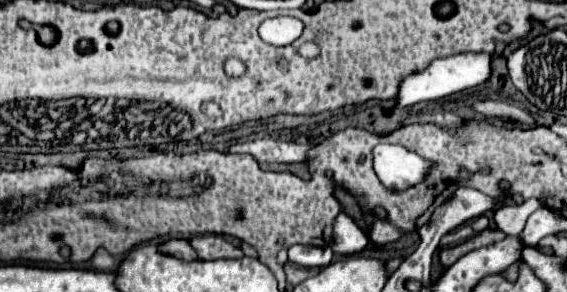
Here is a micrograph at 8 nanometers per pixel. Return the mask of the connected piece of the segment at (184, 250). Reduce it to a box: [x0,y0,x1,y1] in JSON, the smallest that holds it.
[159,239,197,261]

